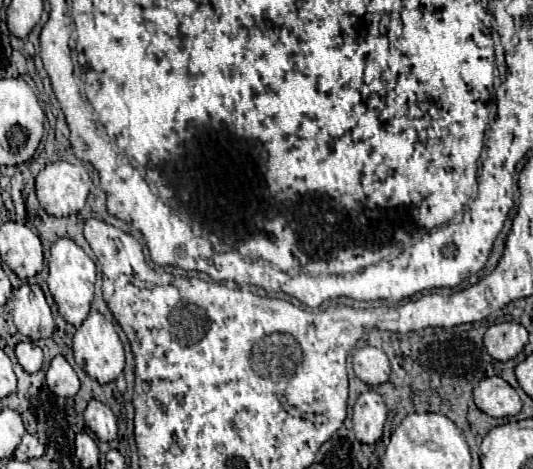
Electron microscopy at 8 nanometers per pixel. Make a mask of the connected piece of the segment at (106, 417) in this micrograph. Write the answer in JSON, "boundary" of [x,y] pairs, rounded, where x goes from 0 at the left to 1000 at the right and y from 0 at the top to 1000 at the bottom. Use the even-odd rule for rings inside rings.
{"boundary":[[[169,853],[165,857],[165,870],[158,878],[158,896],[161,896],[161,908],[191,942],[206,942],[221,925],[221,900],[218,900],[214,878],[199,861],[191,861],[188,853]]]}

